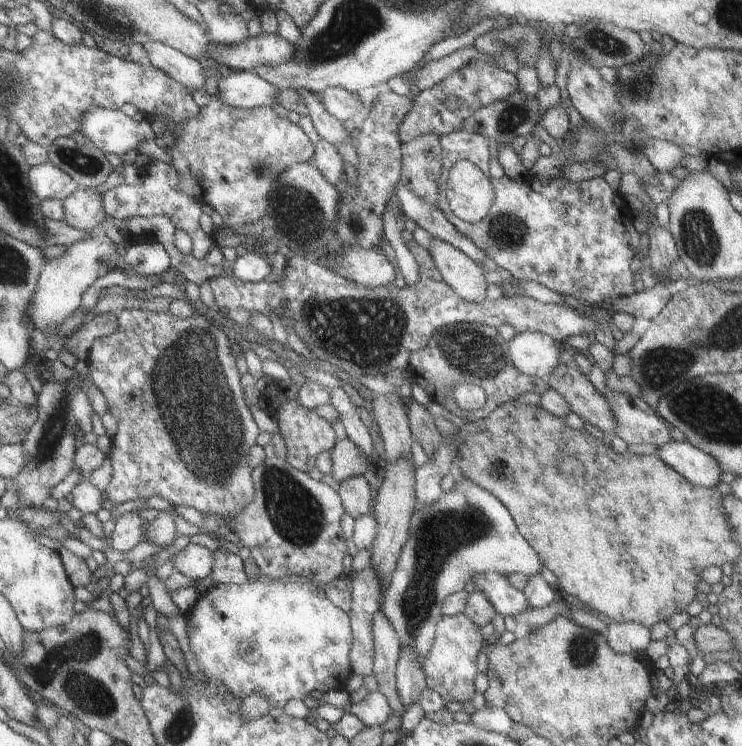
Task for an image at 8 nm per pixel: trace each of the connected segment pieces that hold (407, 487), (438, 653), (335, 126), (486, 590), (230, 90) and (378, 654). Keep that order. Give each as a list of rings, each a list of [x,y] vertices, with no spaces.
[[[407,460],[385,464],[383,481],[377,492],[373,494],[375,496],[372,510],[375,520],[375,538],[368,546],[369,554],[371,554],[369,568],[377,574],[377,580],[381,582],[381,596],[389,586],[389,578],[395,568],[397,556],[399,556],[403,543],[407,540],[408,524],[415,506],[413,469],[412,462],[407,462]]]
[[[463,613],[443,616],[435,625],[433,646],[425,656],[422,673],[426,687],[439,694],[444,702],[470,700],[473,696],[473,679],[478,674],[475,668],[475,656],[481,651],[481,628],[475,626]]]
[[[296,90],[296,92],[303,98],[303,104],[307,106],[307,117],[322,140],[326,140],[332,145],[339,144],[339,142],[341,144],[352,142],[353,133],[347,132],[339,120],[325,112],[320,96],[305,92],[305,90]]]
[[[477,572],[471,576],[473,590],[483,594],[487,602],[493,606],[493,610],[504,616],[515,617],[517,614],[531,609],[525,602],[522,591],[515,590],[507,584],[505,575],[497,572]]]
[[[252,70],[224,72],[216,83],[216,99],[227,106],[249,109],[275,102],[275,86]]]
[[[380,610],[375,611],[371,618],[371,644],[373,644],[372,673],[377,682],[377,691],[386,698],[389,712],[401,716],[404,710],[395,690],[394,679],[400,644],[393,627]]]

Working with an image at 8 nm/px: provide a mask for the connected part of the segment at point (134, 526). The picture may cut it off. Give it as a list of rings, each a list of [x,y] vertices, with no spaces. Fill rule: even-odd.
[[[136,511],[125,512],[114,519],[114,528],[106,537],[107,544],[117,552],[131,550],[142,540],[142,521]]]

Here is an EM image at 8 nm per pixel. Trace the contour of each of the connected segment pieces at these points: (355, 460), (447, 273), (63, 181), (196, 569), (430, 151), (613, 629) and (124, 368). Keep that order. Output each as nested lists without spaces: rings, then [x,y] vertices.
[[[346,438],[336,439],[330,448],[331,472],[329,476],[335,482],[343,482],[351,476],[369,475],[369,457],[365,456],[359,446]]]
[[[433,236],[428,249],[435,270],[457,297],[473,302],[485,297],[486,280],[476,262]]]
[[[45,161],[29,167],[27,188],[31,189],[39,200],[62,201],[77,188],[77,184],[68,174]]]
[[[189,542],[184,548],[171,556],[172,572],[177,572],[191,580],[207,577],[213,566],[211,551],[202,545]]]
[[[427,132],[427,134],[419,134],[415,138],[411,138],[409,142],[401,143],[400,148],[400,173],[398,181],[401,186],[405,186],[409,192],[413,192],[419,200],[427,202],[429,206],[437,208],[437,194],[439,194],[439,186],[437,180],[441,173],[441,157],[442,154],[438,150],[439,136],[435,133]]]
[[[613,622],[608,625],[607,632],[603,635],[607,646],[619,654],[636,652],[644,654],[645,647],[649,644],[651,636],[647,626],[637,622]]]
[[[123,309],[116,311],[116,327],[109,336],[95,338],[89,352],[87,352],[87,376],[95,384],[95,388],[101,392],[109,413],[115,420],[117,430],[110,440],[110,450],[107,457],[111,462],[111,478],[109,483],[102,490],[103,498],[111,504],[121,504],[127,500],[147,499],[151,496],[158,496],[168,501],[173,506],[187,506],[197,510],[199,514],[216,515],[227,524],[239,514],[243,506],[247,506],[253,498],[253,484],[250,477],[252,469],[247,466],[247,453],[255,443],[258,434],[257,426],[253,421],[249,407],[243,401],[242,388],[239,385],[239,372],[235,367],[235,360],[231,356],[229,345],[232,336],[221,328],[213,326],[204,313],[192,313],[189,318],[177,318],[170,312],[156,312],[151,310]]]

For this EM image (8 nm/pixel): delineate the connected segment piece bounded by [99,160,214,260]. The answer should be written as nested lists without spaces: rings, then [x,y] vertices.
[[[153,160],[148,163],[147,174],[142,178],[141,184],[127,185],[121,183],[106,190],[99,196],[101,208],[107,216],[125,220],[131,216],[165,216],[175,228],[183,230],[191,238],[190,254],[193,258],[201,260],[207,250],[214,246],[212,235],[208,235],[199,227],[198,218],[201,213],[201,203],[196,198],[181,192],[179,188],[179,176],[177,172],[169,166],[169,163]]]

